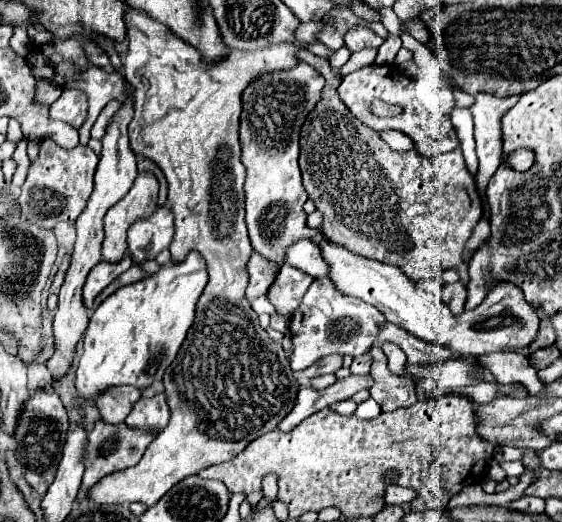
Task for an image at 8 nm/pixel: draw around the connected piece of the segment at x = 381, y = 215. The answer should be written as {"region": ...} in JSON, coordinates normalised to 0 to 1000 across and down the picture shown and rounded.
{"region":[[[534,96],[528,113],[557,126],[580,155],[568,197],[536,243],[532,270],[532,316],[539,354],[550,381],[560,385],[564,404],[575,408],[575,450],[600,469],[614,469],[621,481],[635,489],[710,511],[742,554],[774,565],[788,577],[788,550],[785,557],[778,557],[778,538],[785,538],[781,529],[788,515],[817,515],[824,538],[835,534],[835,504],[824,500],[824,473],[859,408],[842,335],[827,320],[820,285],[806,285],[778,301],[753,301],[738,293],[738,285],[724,293],[696,289],[692,278],[671,259],[671,251],[649,243],[610,201],[610,193],[600,182],[605,149],[594,144],[582,113],[564,109],[546,96]]]}

